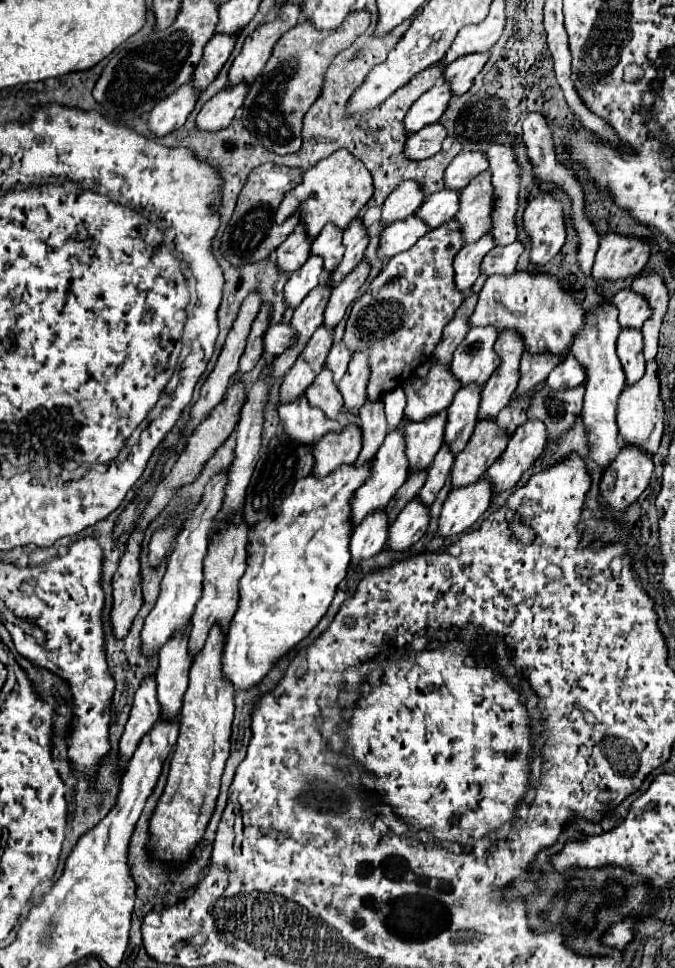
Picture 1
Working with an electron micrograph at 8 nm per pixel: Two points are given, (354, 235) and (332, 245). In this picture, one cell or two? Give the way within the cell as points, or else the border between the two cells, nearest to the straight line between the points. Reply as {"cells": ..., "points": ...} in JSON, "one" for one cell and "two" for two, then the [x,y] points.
{"cells":"two","points":[[328,277],[338,268],[338,265],[340,265],[340,263],[342,262],[345,253],[345,247],[342,243],[343,230]]}

